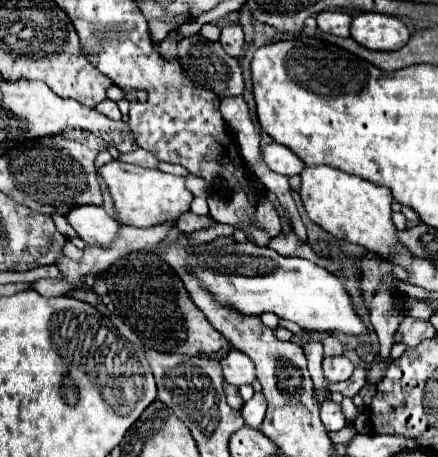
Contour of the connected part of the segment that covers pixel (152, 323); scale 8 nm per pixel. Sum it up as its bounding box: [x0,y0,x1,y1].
[104,251,232,359]

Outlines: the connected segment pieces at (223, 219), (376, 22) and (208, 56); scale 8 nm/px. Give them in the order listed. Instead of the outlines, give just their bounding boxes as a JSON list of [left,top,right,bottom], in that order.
[[207,187,272,247],[352,13,410,51],[176,33,244,99]]

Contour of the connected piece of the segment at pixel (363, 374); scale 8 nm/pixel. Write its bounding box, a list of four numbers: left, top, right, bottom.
[328,369,368,397]

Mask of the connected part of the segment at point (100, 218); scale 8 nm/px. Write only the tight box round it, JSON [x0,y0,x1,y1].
[66,207,120,247]

